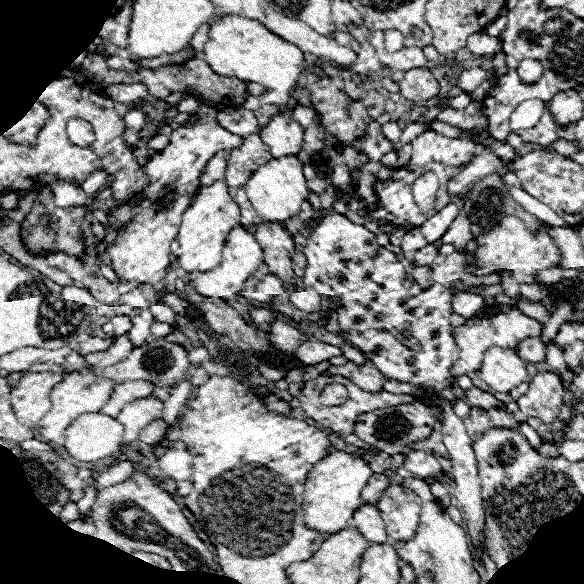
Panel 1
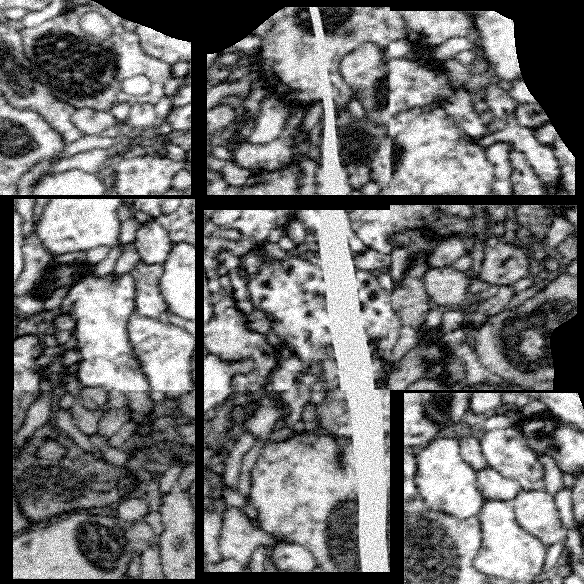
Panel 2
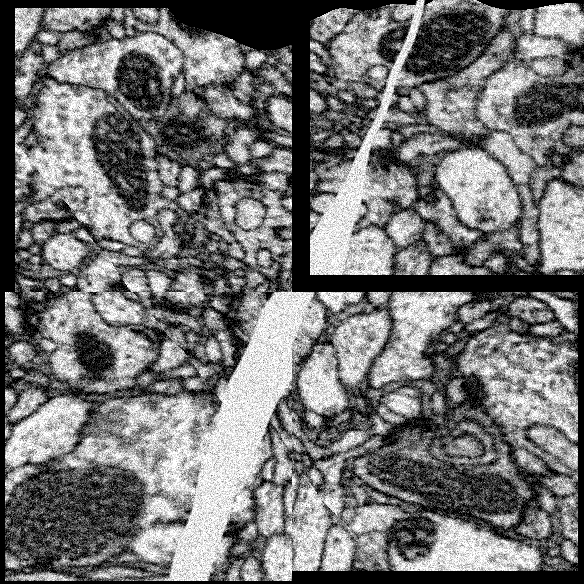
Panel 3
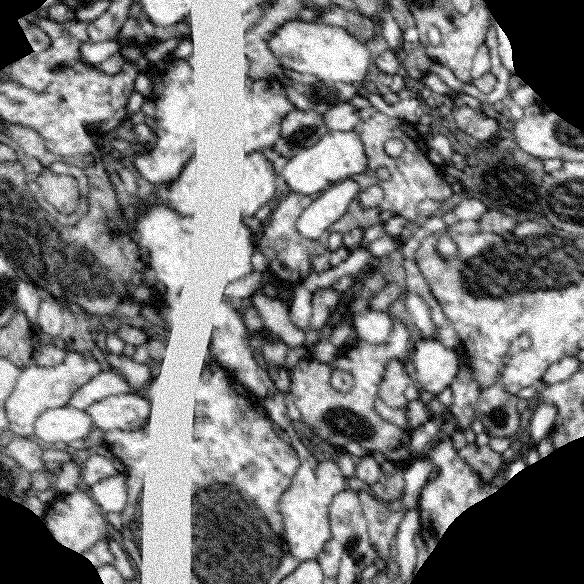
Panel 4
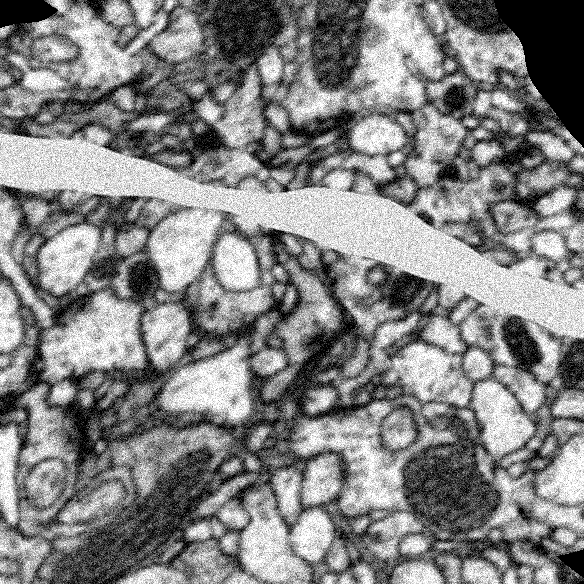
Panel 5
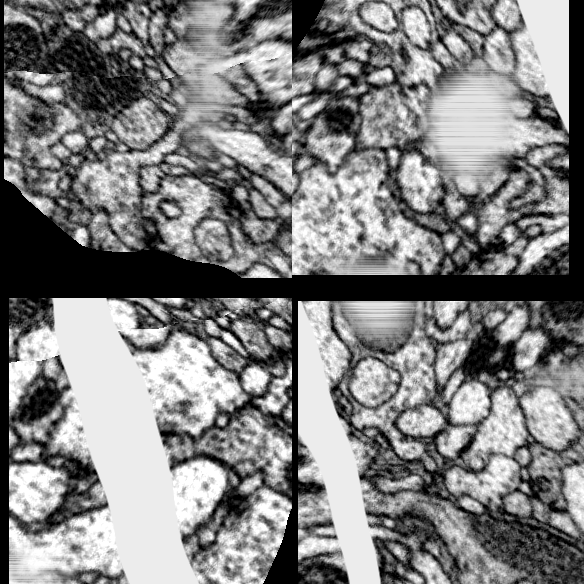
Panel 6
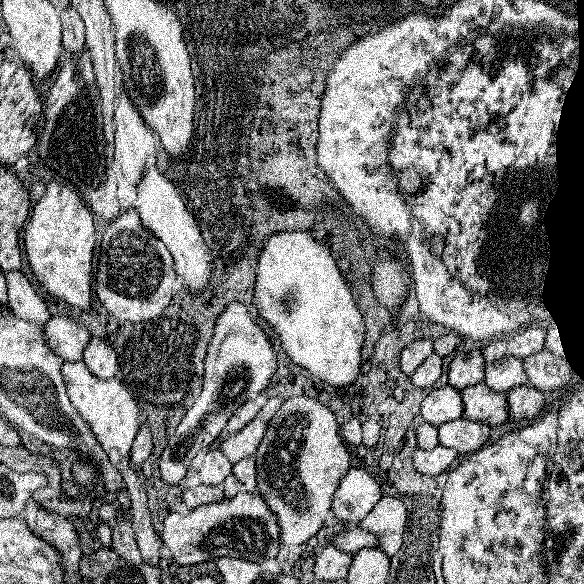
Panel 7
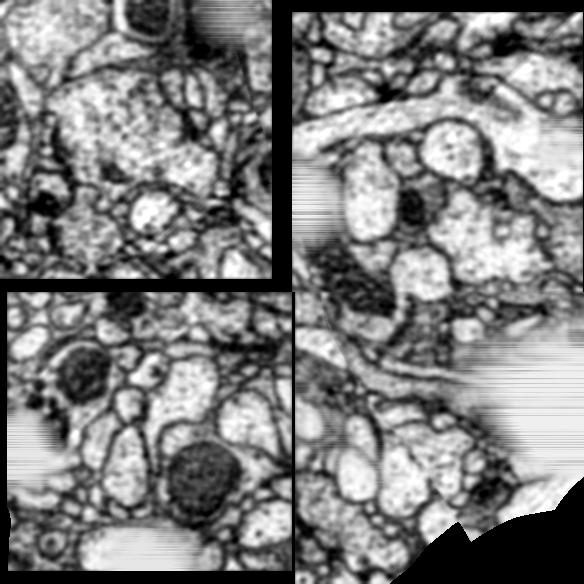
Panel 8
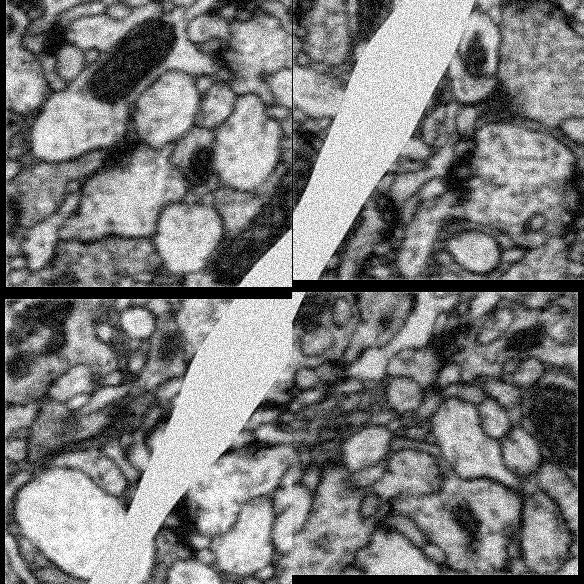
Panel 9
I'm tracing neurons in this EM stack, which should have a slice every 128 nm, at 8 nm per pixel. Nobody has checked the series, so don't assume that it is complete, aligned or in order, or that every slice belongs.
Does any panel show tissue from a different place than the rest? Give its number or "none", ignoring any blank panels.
7

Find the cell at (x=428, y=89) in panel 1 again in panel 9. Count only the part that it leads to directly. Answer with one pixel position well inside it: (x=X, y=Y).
(x=321, y=11)

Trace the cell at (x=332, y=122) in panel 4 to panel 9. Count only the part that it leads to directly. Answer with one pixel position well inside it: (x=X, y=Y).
(x=219, y=103)

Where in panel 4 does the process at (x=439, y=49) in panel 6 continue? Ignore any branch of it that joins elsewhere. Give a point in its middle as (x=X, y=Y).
(x=391, y=486)

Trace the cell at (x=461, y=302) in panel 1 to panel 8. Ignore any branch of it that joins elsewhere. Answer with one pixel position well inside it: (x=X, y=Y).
(x=183, y=240)

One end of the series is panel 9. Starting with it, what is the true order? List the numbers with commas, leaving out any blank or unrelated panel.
9, 8, 6, 5, 4, 3, 2, 1

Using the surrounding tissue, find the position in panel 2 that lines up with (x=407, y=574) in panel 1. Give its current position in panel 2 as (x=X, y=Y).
(x=559, y=494)

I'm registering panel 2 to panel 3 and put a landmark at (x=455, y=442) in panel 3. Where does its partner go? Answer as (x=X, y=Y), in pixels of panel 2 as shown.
(x=57, y=444)

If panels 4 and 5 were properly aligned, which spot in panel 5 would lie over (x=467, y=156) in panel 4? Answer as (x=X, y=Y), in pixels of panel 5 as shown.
(x=206, y=63)

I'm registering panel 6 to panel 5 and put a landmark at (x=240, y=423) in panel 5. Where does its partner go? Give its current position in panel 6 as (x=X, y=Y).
(x=428, y=501)

